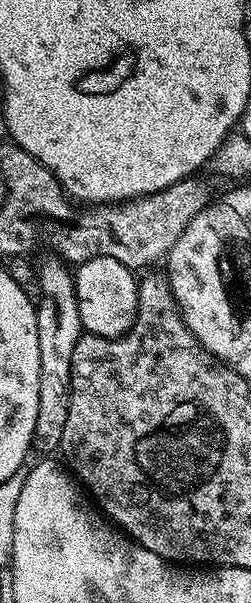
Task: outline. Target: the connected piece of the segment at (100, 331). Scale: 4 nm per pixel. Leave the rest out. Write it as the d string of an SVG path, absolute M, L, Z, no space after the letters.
M91 257L76 264L73 283L82 328L88 334L108 339L127 334L137 316L138 282L131 268L115 261L115 257Z

